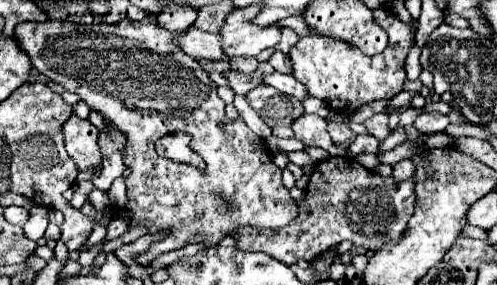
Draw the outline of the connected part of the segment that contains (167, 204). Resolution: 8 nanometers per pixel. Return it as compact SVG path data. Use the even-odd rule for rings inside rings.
M146 17L142 21L124 19L116 25L72 25L68 21L52 19L42 23L16 25L16 37L20 47L28 53L32 65L50 81L62 85L66 91L76 93L92 111L100 113L112 129L120 129L120 133L124 133L124 163L130 169L126 187L132 225L146 221L152 233L160 229L170 231L164 241L152 245L146 253L140 255L140 265L150 265L150 261L160 253L180 249L186 243L218 245L224 235L244 225L260 229L282 229L298 217L298 203L282 185L282 169L274 165L266 141L252 133L242 119L226 121L224 101L216 91L218 85L210 81L208 73L196 59L188 57L180 45L176 45L176 37L182 37L182 33L184 31L168 31L160 27L156 17ZM220 121L226 121L224 131L218 129ZM176 131L188 131L192 135L194 151L206 161L204 171L156 155L154 143L162 135Z

